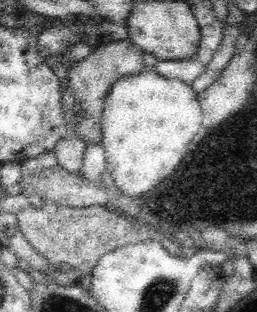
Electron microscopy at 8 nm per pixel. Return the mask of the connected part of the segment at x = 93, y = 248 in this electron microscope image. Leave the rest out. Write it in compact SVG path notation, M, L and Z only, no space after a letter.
M44 199L42 207L32 205L21 209L17 214L19 229L26 240L38 254L48 260L48 264L56 271L61 263L70 265L71 269L79 269L82 273L92 273L98 259L102 255L114 251L117 247L138 243L138 233L140 233L140 223L136 223L136 235L132 231L130 237L124 233L124 225L128 223L126 217L114 215L112 209L108 211L105 207L68 207L58 206L58 204Z

